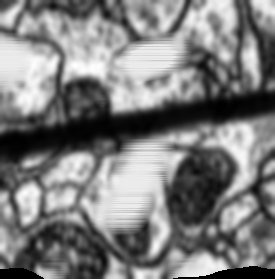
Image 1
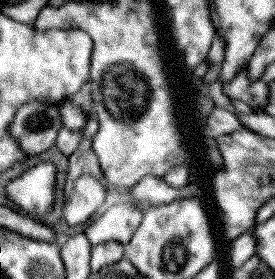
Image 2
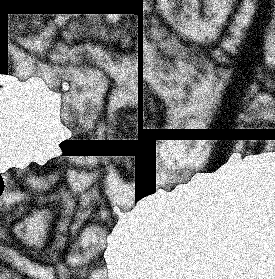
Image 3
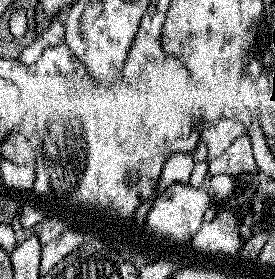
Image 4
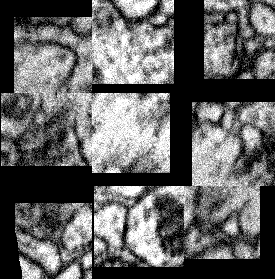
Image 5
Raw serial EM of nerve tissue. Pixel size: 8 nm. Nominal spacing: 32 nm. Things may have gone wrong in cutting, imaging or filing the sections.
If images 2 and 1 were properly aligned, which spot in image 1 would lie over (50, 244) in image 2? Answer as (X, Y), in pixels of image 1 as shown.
(0, 188)

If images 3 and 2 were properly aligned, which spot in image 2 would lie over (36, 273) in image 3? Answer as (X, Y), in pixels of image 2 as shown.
(38, 232)

